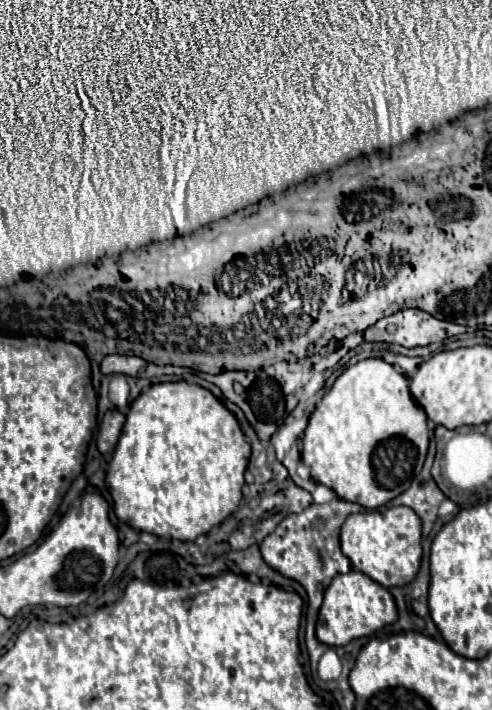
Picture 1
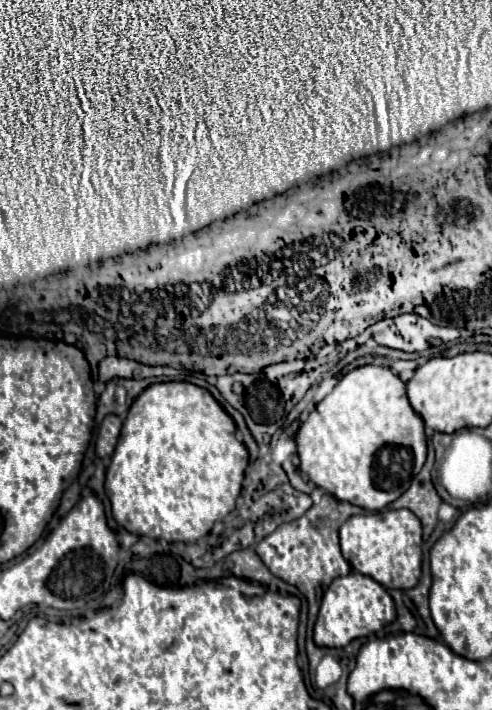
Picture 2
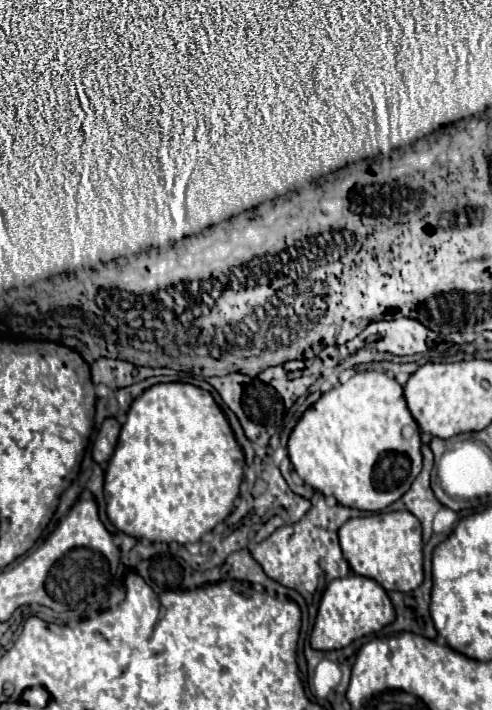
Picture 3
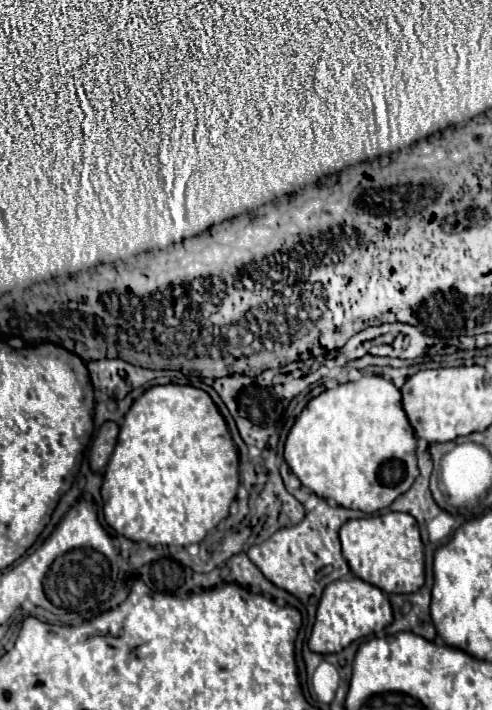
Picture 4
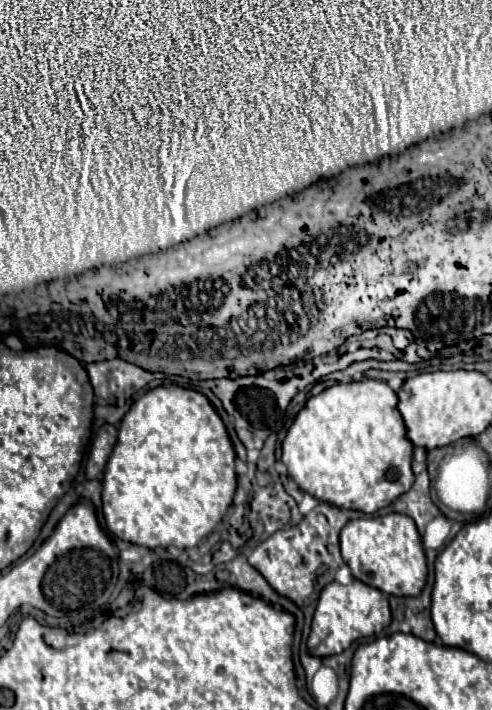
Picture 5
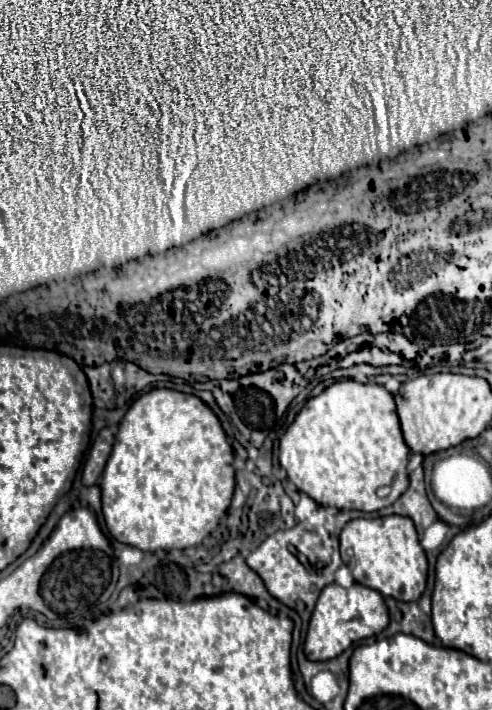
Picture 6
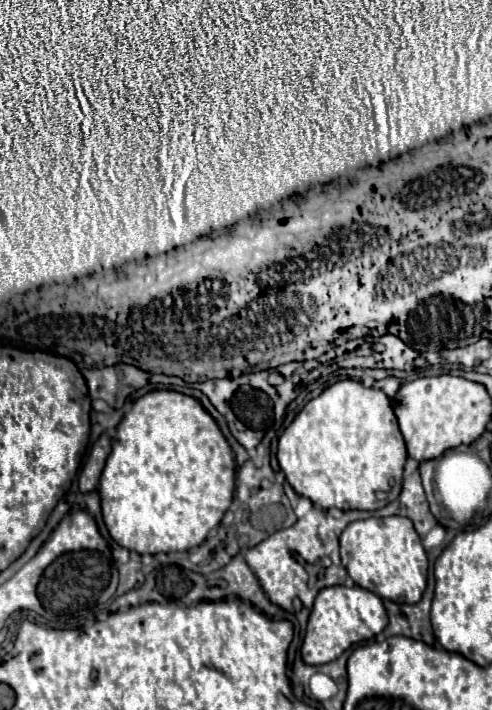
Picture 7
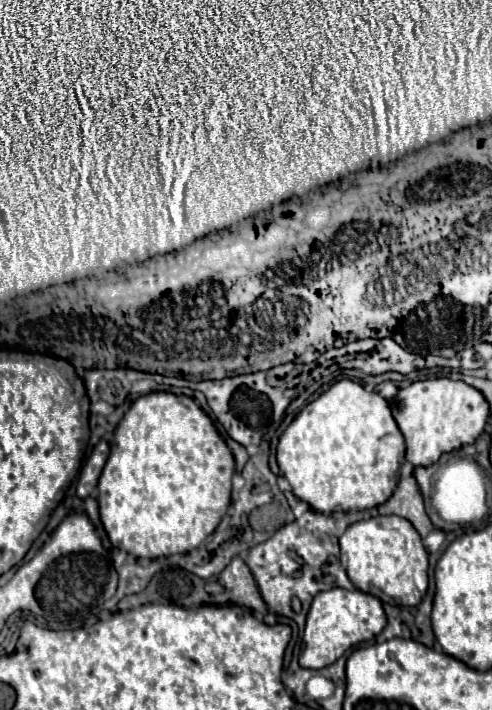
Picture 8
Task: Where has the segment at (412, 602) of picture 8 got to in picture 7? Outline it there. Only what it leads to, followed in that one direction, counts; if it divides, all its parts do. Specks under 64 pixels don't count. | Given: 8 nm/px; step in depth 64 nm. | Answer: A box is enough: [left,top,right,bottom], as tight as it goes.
[340,516,428,604]

